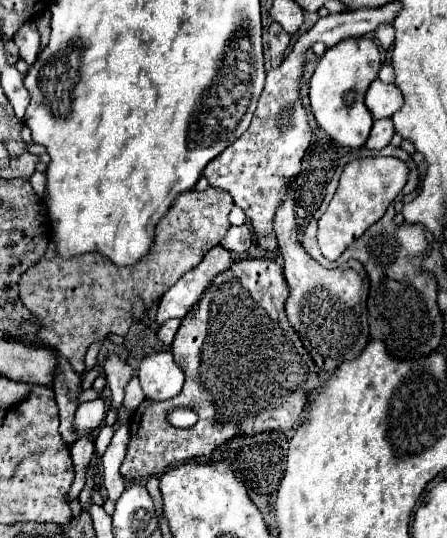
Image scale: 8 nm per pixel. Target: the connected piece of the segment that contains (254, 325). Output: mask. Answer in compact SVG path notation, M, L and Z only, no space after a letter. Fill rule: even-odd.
M238 260L226 272L220 272L212 284L204 290L202 298L182 318L180 330L172 342L172 354L186 374L184 388L178 396L166 402L144 400L130 418L130 444L128 454L120 466L120 474L128 480L148 478L162 474L166 466L184 464L188 460L206 458L210 452L234 436L250 436L260 432L288 432L300 422L308 394L318 388L318 374L314 360L302 346L298 334L290 326L284 302L288 298L288 284L284 280L278 260ZM174 406L192 408L198 414L198 406L218 406L208 414L202 414L192 428L180 430L168 424L166 412Z

